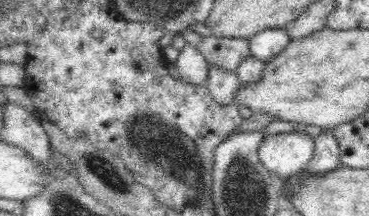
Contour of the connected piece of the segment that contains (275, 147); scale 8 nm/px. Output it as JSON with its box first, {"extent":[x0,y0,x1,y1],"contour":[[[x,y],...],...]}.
{"extent":[258,132,314,181],"contour":[[[305,132],[268,134],[258,147],[260,162],[285,181],[303,169],[314,153],[314,139]]]}

